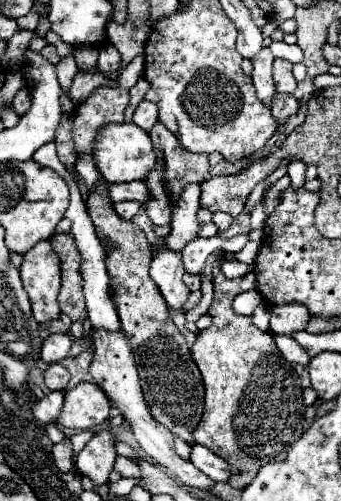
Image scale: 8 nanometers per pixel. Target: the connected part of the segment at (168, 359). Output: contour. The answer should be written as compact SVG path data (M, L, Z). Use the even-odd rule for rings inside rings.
M100 181L96 191L88 197L88 215L96 227L100 239L108 239L110 247L106 249L106 263L110 273L110 287L114 291L116 311L120 315L122 329L132 343L134 359L140 373L140 385L150 409L150 415L174 431L188 445L196 445L192 431L200 423L204 409L204 383L200 371L190 357L190 349L186 339L174 327L170 319L170 311L162 293L158 293L158 285L154 285L148 275L150 267L150 243L140 228L132 221L122 221L112 207L112 201L106 197L106 183Z

